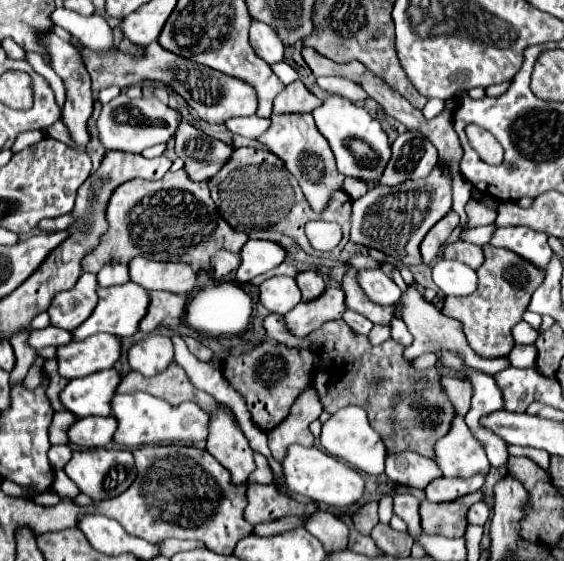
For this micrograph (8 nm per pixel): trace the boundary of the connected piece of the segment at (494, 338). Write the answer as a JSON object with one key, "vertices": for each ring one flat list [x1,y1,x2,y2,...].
{"vertices":[[484,245,486,263,476,269,478,289,468,297,446,297,442,313,462,323,462,331,470,347,482,357,506,357,512,347,512,327,522,321,532,293,544,281,544,271,522,259,510,249]]}

